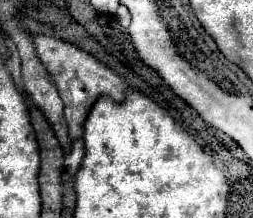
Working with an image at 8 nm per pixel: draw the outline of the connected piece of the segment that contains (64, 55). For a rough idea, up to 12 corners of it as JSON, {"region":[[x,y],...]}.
{"region":[[30,35],[58,87],[70,139],[100,95],[124,99],[110,67],[56,37]]}

